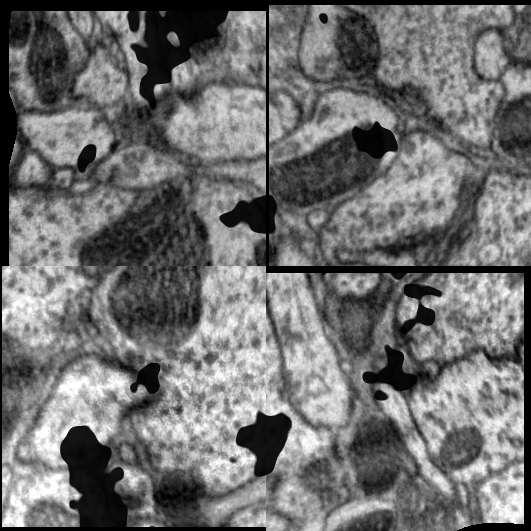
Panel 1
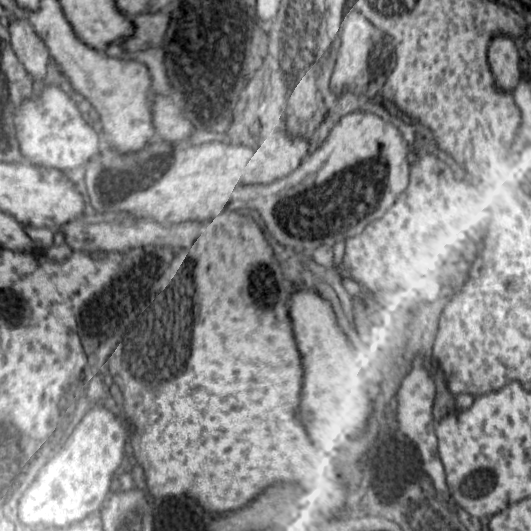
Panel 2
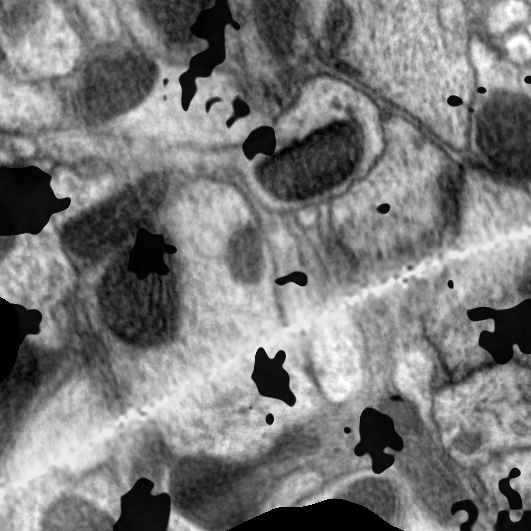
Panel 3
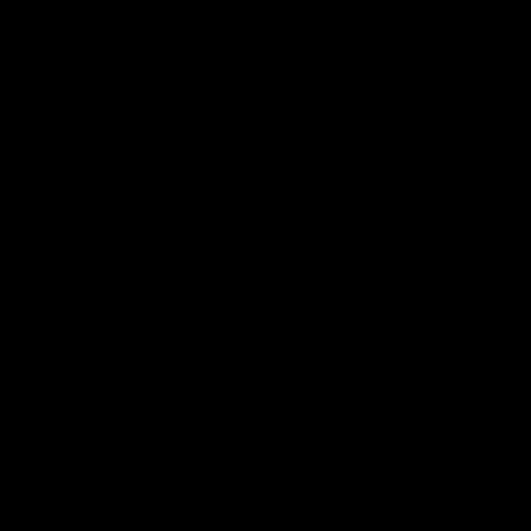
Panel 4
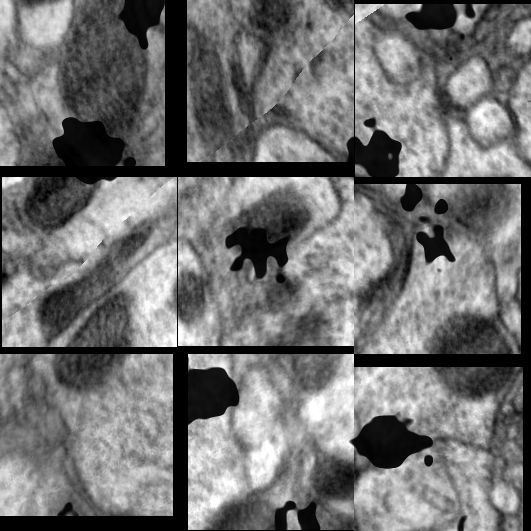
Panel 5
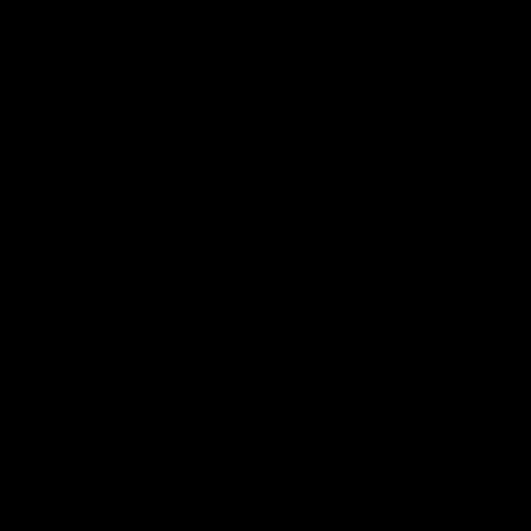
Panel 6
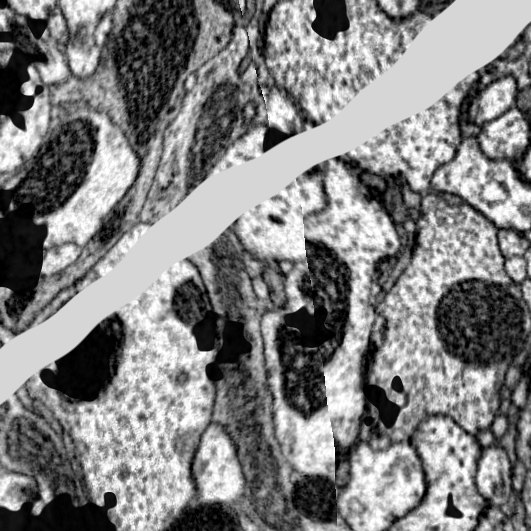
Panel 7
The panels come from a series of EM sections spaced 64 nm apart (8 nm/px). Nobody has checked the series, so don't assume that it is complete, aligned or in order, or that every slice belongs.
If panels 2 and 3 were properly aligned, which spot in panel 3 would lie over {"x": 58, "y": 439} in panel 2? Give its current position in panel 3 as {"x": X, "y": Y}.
{"x": 46, "y": 392}

